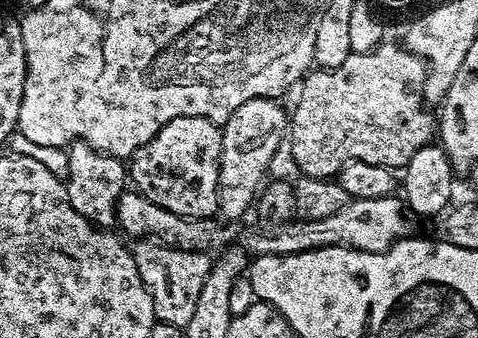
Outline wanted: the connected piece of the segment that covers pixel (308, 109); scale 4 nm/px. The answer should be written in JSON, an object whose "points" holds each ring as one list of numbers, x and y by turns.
{"points":[[380,44,364,54,352,53,332,70,312,69,298,83,299,99,295,111,292,109,289,114,289,146,291,142,291,158,302,177,329,180,350,162,404,168,418,149,432,145,437,134,437,118,426,110,422,98,429,78,428,67,402,45,387,45]]}

